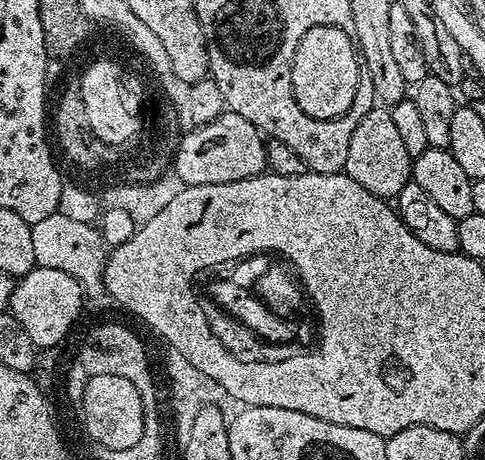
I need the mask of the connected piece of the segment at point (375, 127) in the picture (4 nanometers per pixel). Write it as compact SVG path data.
M387 107L372 108L350 134L350 151L346 153L344 175L354 178L358 186L370 190L370 194L385 198L395 198L412 178L413 157L402 143L398 129L394 127L394 118Z

